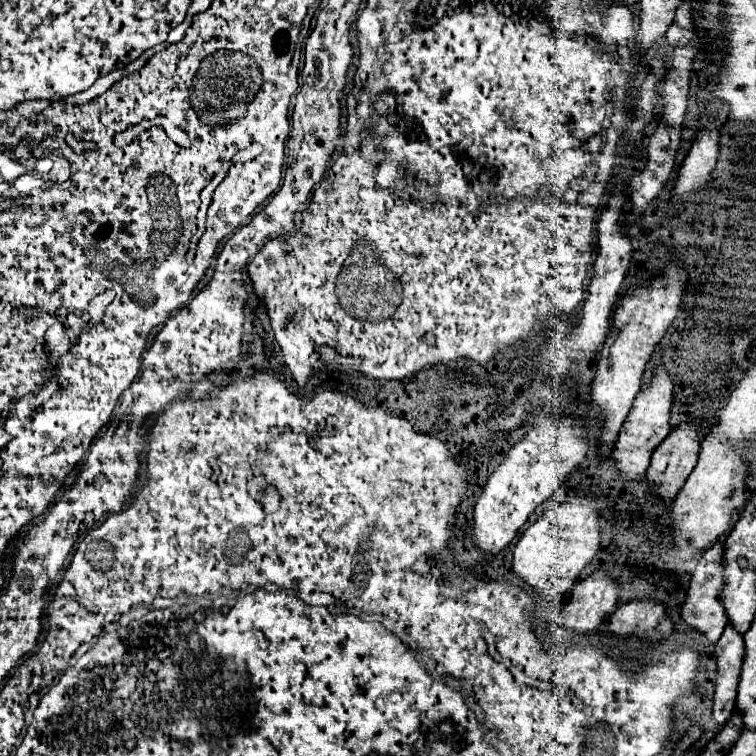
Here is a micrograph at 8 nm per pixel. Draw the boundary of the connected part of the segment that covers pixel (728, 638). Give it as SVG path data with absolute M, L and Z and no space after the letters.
M727 626L719 642L715 644L715 654L713 654L717 660L717 676L713 688L713 720L719 726L725 726L735 708L743 652L745 652L743 636L737 634L731 626Z

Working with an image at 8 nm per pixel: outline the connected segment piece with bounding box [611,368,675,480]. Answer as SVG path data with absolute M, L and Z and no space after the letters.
M659 368L657 374L653 376L651 384L637 394L633 408L623 422L623 428L619 432L619 440L617 440L613 454L611 454L615 468L619 470L623 480L641 480L649 462L651 462L653 450L669 436L669 430L671 430L669 428L669 410L673 404L673 388L675 388L673 378L667 374L667 370Z

